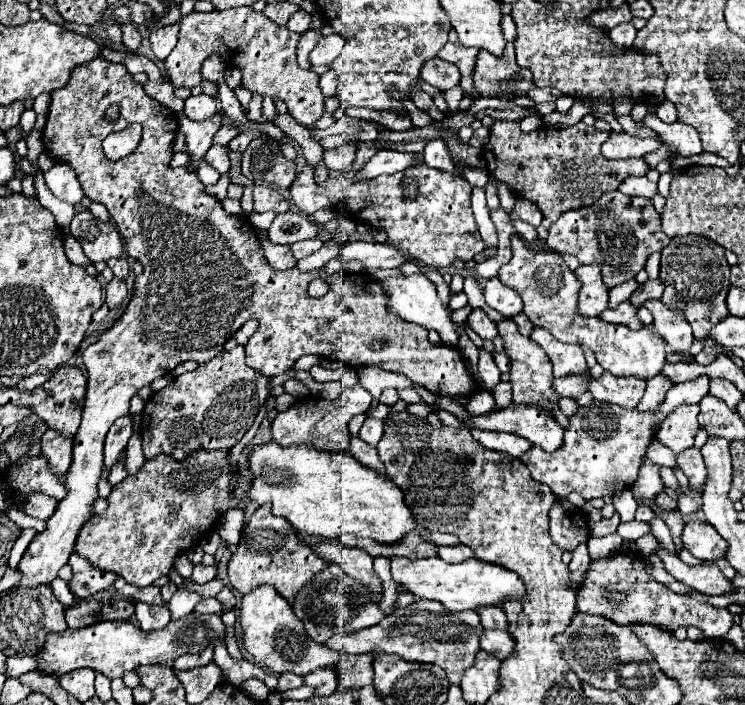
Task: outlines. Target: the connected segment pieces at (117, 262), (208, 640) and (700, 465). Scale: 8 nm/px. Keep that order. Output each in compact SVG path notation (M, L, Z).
M121 255L119 259L111 259L111 263L107 263L109 267L111 267L111 271L113 271L113 275L117 277L117 279L127 279L127 275L129 275L129 263L125 261L125 255Z
M191 613L179 621L169 621L167 627L159 629L159 631L141 631L137 625L129 623L129 621L103 621L103 623L95 623L91 627L83 627L79 631L75 629L67 629L63 635L47 635L45 641L45 649L37 655L39 659L39 671L43 673L69 673L81 667L89 667L95 671L101 671L103 675L107 675L109 679L115 677L123 677L123 673L133 671L137 665L171 665L177 657L181 655L193 655L193 653L201 653L207 647L217 647L217 643L225 643L225 625L221 621L219 615L201 615L201 613Z
M691 447L691 449L683 451L677 457L677 467L687 475L689 489L693 493L701 493L707 483L707 467L705 467L705 461L703 461L703 455L699 453L699 449Z

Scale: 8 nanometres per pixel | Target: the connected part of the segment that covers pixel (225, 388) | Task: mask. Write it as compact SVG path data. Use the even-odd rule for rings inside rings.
M235 347L231 351L219 353L215 359L211 359L205 365L199 365L195 371L183 373L175 377L167 387L153 393L151 399L145 403L143 415L141 415L141 439L143 439L143 453L147 459L155 459L157 455L169 455L177 461L185 459L189 453L197 449L215 451L215 449L231 449L239 439L247 433L247 429L253 425L259 409L263 407L269 393L269 379L265 375L259 375L259 371L251 369L245 363L245 351L243 347Z

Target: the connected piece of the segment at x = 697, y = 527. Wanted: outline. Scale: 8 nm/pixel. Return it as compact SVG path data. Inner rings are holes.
M691 519L683 527L683 545L691 551L693 557L705 563L713 563L727 555L727 541L715 531L711 523Z

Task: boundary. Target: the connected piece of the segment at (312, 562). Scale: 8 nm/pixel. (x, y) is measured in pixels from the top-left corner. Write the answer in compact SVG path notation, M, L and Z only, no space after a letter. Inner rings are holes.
M259 507L243 529L237 551L229 561L229 581L243 595L251 593L259 585L273 585L277 593L293 605L297 593L313 581L319 571L327 569L327 565L329 563L325 563L311 547L299 543L297 531L287 523L287 519L271 515L269 507Z

